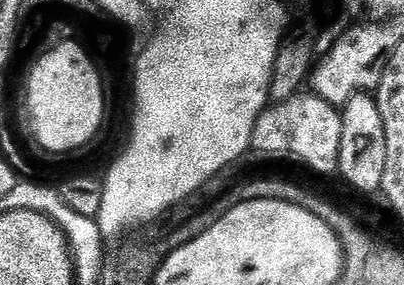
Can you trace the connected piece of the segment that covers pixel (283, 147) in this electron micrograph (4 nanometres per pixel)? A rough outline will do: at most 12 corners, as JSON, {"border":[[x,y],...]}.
{"border":[[316,94],[266,107],[252,151],[337,172],[341,112]]}

